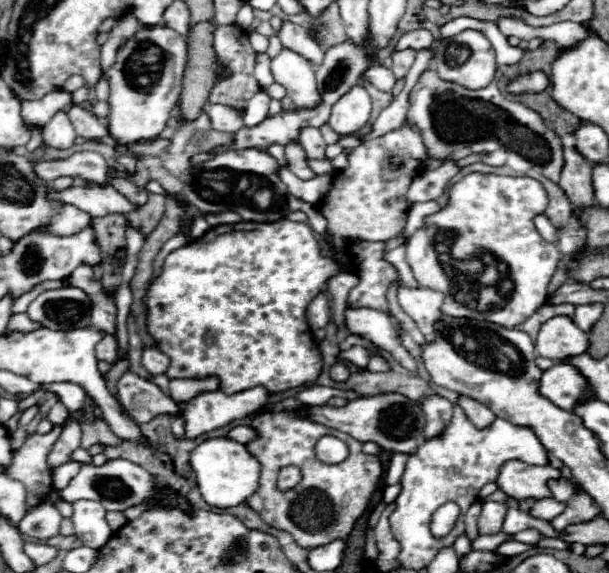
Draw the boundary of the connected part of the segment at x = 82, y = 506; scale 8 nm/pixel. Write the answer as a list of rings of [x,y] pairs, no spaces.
[[[76,501],[72,521],[76,537],[92,549],[100,549],[112,535],[106,521],[106,509],[98,501]]]

